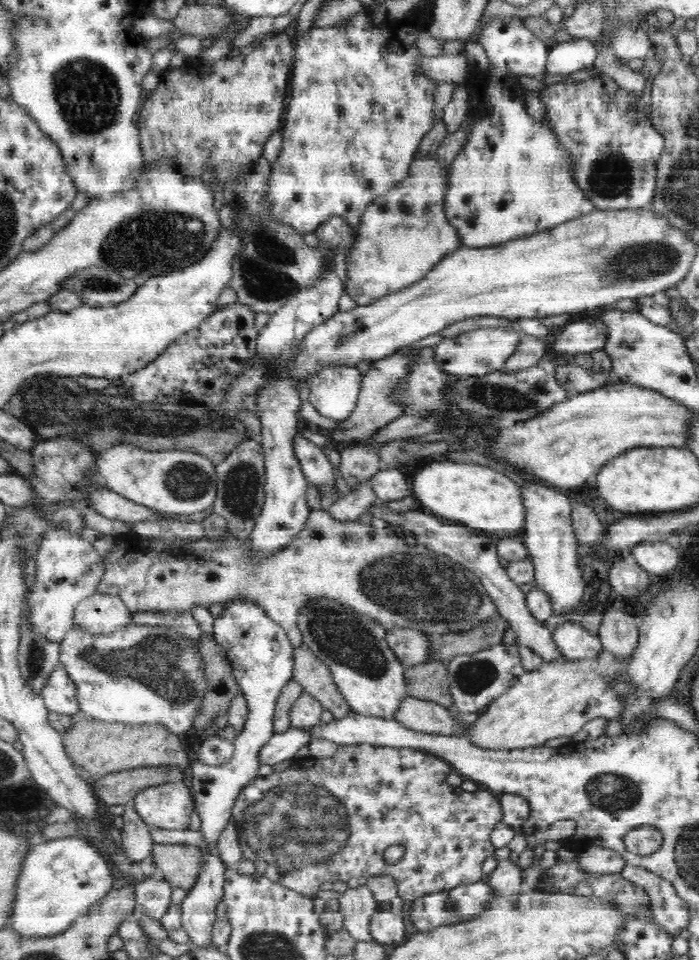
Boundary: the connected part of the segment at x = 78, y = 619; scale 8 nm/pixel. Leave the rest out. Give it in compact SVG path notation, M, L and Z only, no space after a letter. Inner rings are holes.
M96 592L77 604L74 610L74 626L86 629L94 635L110 634L117 628L134 622L134 614L122 599Z

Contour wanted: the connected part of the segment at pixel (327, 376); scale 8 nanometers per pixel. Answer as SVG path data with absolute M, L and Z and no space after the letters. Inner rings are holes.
M328 365L308 380L308 401L322 416L346 420L356 408L362 379L356 366Z

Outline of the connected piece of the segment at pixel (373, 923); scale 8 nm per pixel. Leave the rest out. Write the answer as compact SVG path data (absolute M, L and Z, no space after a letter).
M390 908L378 909L370 920L370 936L380 944L399 944L403 942L406 928L401 914L394 914Z

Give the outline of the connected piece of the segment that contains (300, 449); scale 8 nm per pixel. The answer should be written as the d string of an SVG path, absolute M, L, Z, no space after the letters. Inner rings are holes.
M298 426L296 429L293 445L295 457L299 460L306 480L314 487L320 488L322 485L334 486L334 468L328 457L320 447L304 439L302 435L305 426Z

